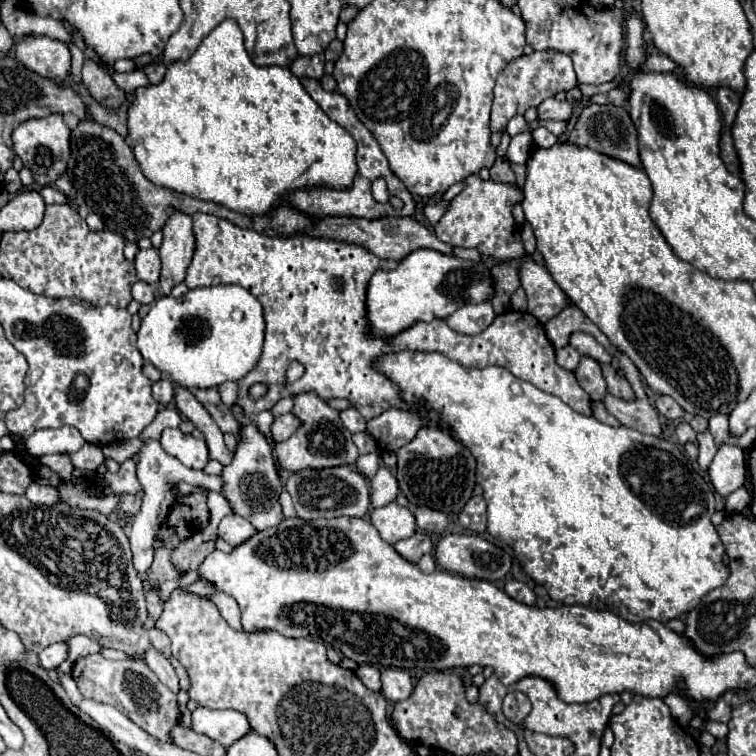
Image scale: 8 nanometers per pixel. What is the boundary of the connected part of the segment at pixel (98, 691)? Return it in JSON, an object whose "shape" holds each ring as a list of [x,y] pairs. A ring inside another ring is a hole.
{"shape":[[[91,654],[85,658],[79,658],[73,666],[73,678],[77,680],[83,696],[107,702],[115,708],[119,708],[129,720],[133,720],[139,728],[155,736],[163,742],[171,740],[171,730],[179,722],[179,710],[177,710],[177,696],[147,668],[143,660],[107,660],[101,654]]]}

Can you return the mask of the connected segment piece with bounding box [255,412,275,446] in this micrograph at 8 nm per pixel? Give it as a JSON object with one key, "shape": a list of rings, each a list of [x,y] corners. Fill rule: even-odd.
{"shape":[[[261,412],[261,414],[257,414],[255,424],[257,424],[257,430],[263,432],[263,436],[267,436],[267,440],[275,446],[273,438],[271,438],[271,424],[273,424],[273,416],[271,416],[271,412]]]}

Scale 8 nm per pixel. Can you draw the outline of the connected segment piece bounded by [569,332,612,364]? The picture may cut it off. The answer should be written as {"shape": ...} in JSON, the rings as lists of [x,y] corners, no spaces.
{"shape":[[[575,332],[569,340],[569,344],[573,348],[577,348],[581,354],[587,354],[587,356],[593,356],[595,360],[599,360],[601,364],[611,364],[612,356],[609,356],[605,352],[605,348],[601,344],[597,344],[597,340],[591,336],[591,334],[585,334],[585,332]]]}

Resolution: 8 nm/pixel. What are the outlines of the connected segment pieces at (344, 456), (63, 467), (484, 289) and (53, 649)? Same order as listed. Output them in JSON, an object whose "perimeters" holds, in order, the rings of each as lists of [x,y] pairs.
{"perimeters":[[[[297,394],[295,396],[295,408],[293,414],[297,414],[303,422],[303,426],[285,442],[279,442],[275,446],[275,454],[279,458],[279,464],[287,472],[299,472],[303,468],[335,468],[335,466],[353,466],[359,458],[357,446],[351,440],[351,432],[345,430],[339,412],[329,408],[325,400],[321,400],[317,394]]],[[[49,454],[49,456],[43,456],[41,464],[49,466],[53,472],[57,472],[61,482],[71,482],[71,474],[73,474],[75,466],[71,464],[71,458],[67,454]]],[[[419,248],[401,260],[395,270],[379,270],[373,274],[367,288],[367,318],[371,324],[371,336],[389,338],[415,322],[449,318],[463,304],[489,302],[493,296],[495,280],[485,262],[463,260],[453,254]]],[[[57,642],[57,644],[47,646],[47,648],[39,654],[39,660],[41,660],[41,666],[43,666],[43,668],[53,670],[55,666],[59,666],[61,662],[67,660],[67,654],[69,654],[69,644],[67,644],[67,642]]]]}

